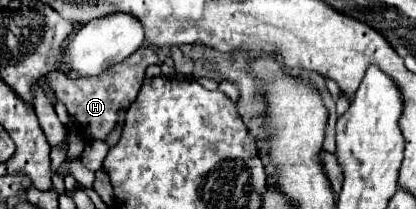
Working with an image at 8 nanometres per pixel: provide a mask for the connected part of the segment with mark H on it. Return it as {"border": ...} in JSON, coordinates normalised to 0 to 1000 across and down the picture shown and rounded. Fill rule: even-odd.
{"border":[[[351,215],[332,234],[327,254],[317,254],[313,273],[303,273],[293,301],[269,311],[264,330],[255,330],[255,349],[240,349],[236,368],[173,378],[159,349],[115,349],[111,388],[125,445],[135,455],[135,474],[154,493],[163,550],[178,560],[178,579],[188,589],[197,665],[202,675],[231,675],[231,665],[255,675],[264,627],[284,598],[284,531],[308,522],[322,493],[337,435],[337,407],[346,388],[351,330],[375,301],[380,301],[375,234]]]}

